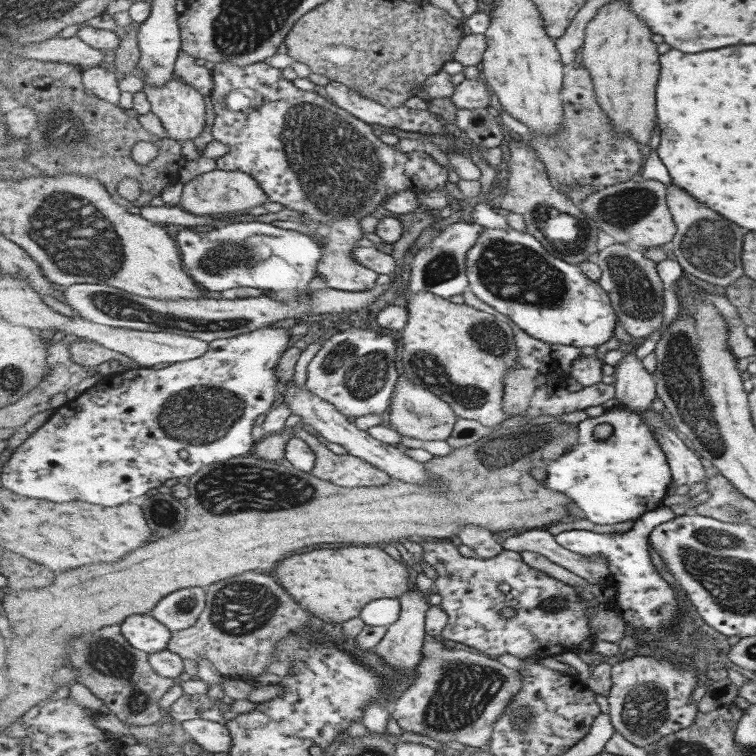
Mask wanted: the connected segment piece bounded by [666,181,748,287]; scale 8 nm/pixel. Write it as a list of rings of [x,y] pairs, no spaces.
[[[671,181],[667,185],[666,196],[677,225],[676,238],[670,244],[676,261],[687,274],[710,284],[722,287],[734,284],[739,276],[744,275],[741,267],[741,244],[743,244],[743,235],[748,230],[735,226],[715,210],[699,204],[693,196],[675,186],[675,182]]]

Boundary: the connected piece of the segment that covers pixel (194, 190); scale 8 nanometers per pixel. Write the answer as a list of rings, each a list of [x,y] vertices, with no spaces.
[[[215,169],[205,174],[197,175],[191,181],[184,184],[179,204],[194,215],[234,215],[247,212],[254,206],[261,206],[269,201],[260,182],[248,173],[240,171],[225,171]]]

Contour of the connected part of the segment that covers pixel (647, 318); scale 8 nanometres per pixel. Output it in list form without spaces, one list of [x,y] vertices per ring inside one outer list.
[[[621,243],[599,251],[595,262],[602,268],[602,277],[598,283],[612,297],[612,306],[617,311],[619,324],[639,342],[659,330],[663,324],[665,282],[657,272],[657,263],[645,257],[640,248]]]

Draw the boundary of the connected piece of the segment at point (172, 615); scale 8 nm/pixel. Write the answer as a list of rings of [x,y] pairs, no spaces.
[[[203,587],[185,588],[161,599],[150,614],[172,631],[191,628],[207,606],[207,593]]]

